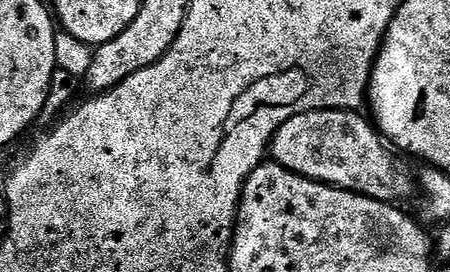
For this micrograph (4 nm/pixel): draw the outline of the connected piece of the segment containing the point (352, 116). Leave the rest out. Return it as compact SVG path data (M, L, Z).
M312 110L296 114L296 118L288 118L288 122L276 130L269 155L273 163L309 180L343 188L385 204L401 205L401 200L413 198L416 176L398 164L399 157L384 143L377 127L367 117L366 121L362 114L358 110Z

